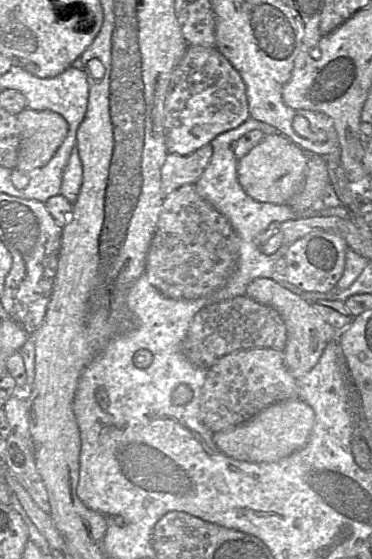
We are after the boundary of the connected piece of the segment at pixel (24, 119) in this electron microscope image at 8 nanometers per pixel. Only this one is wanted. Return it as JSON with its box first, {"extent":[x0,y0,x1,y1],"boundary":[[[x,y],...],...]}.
{"extent":[16,108,68,174],"boundary":[[[25,108],[16,115],[20,149],[16,169],[29,174],[45,166],[62,144],[68,125],[58,113]]]}

